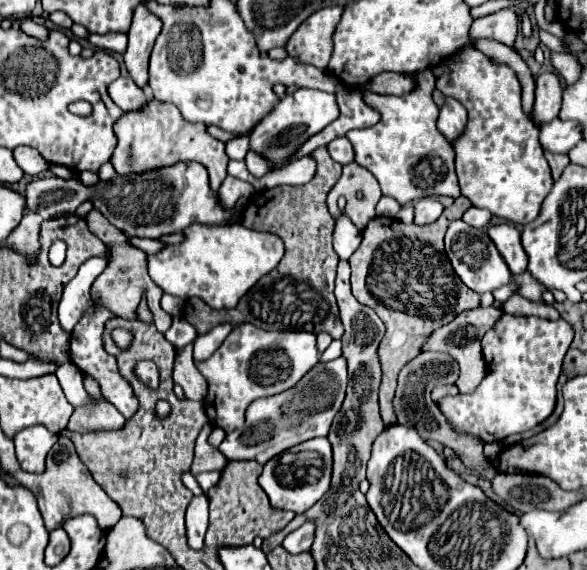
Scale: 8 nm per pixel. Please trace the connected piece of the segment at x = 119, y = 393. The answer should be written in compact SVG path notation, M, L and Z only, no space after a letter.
M94 305L92 309L86 311L86 315L80 319L80 323L74 327L72 331L72 341L70 341L70 353L72 353L72 363L80 369L80 371L90 371L90 375L100 383L102 387L102 395L124 415L124 417L132 417L138 409L138 399L134 397L130 385L120 377L118 367L116 367L116 357L104 351L102 345L102 331L104 331L104 323L114 317L106 307L102 305Z

